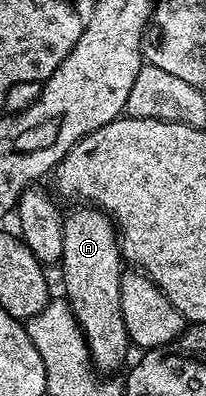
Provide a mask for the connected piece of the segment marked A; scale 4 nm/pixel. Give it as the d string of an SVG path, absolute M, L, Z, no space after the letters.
M75 207L63 219L63 289L65 300L71 306L73 315L87 340L89 355L95 368L124 368L123 360L127 349L132 348L131 338L127 335L125 319L121 315L121 279L125 272L123 251L119 247L119 238L114 221L94 207Z

